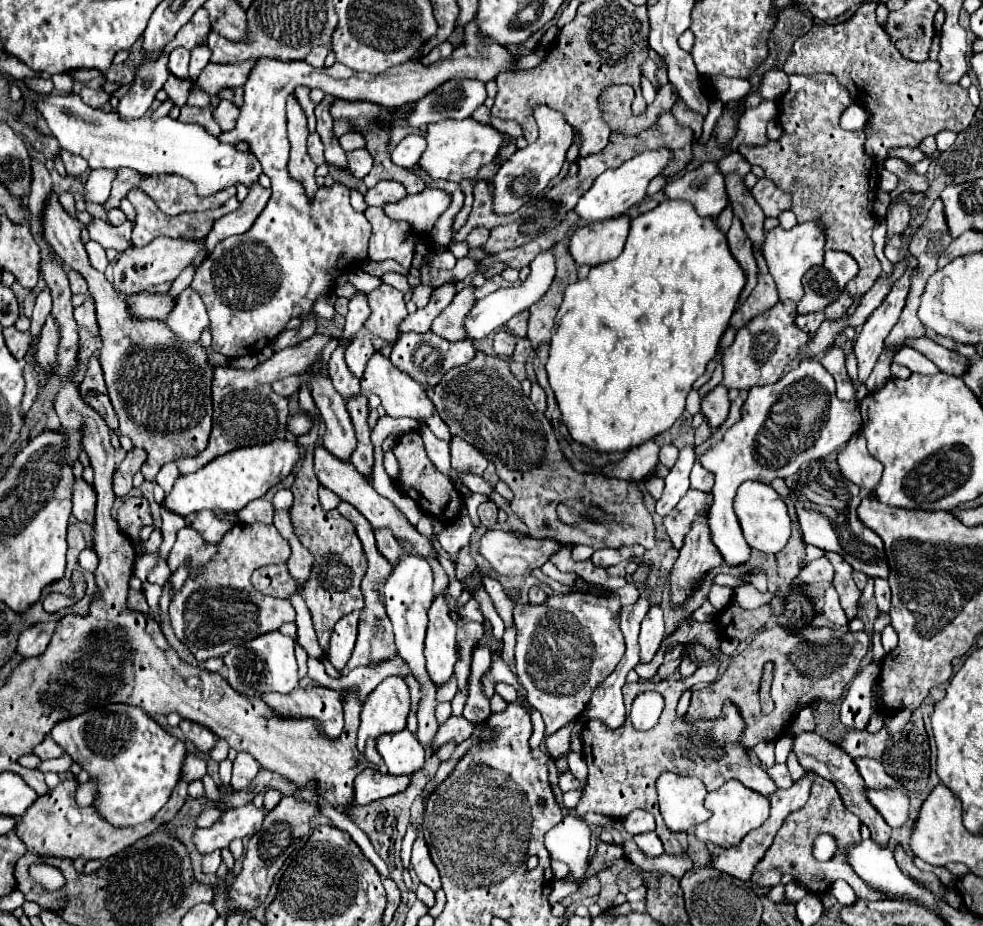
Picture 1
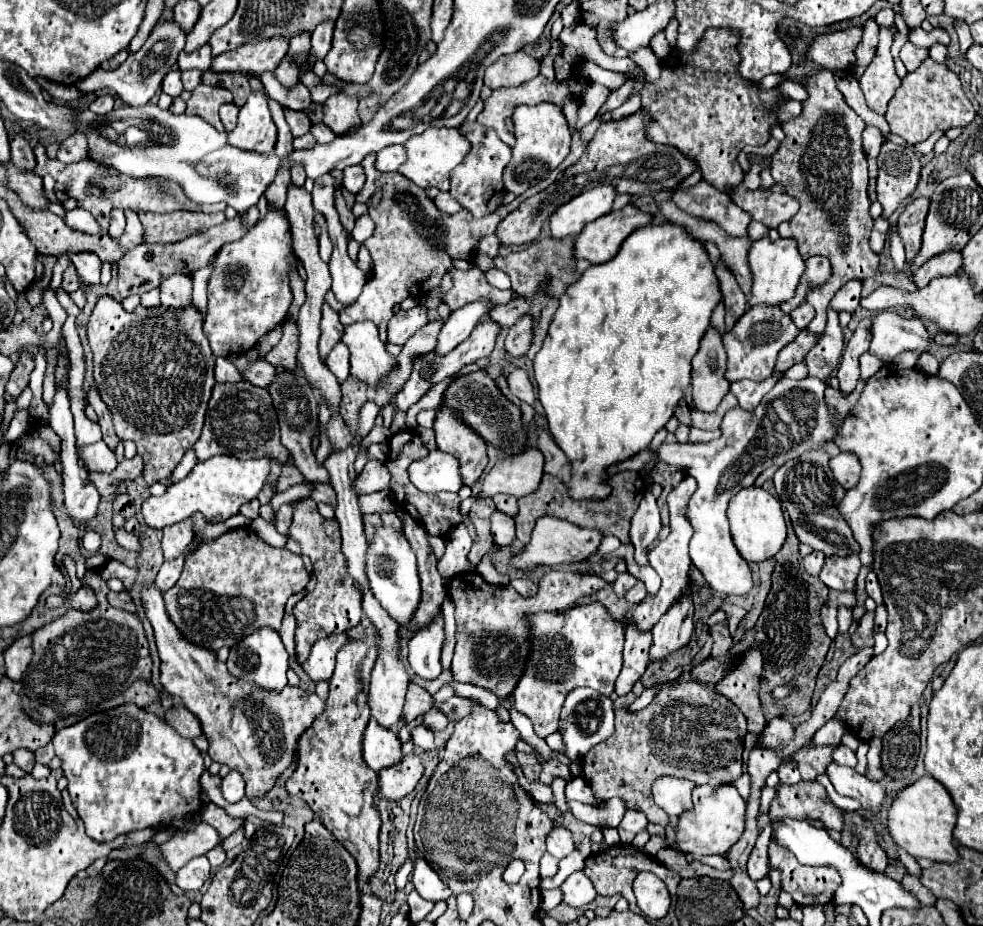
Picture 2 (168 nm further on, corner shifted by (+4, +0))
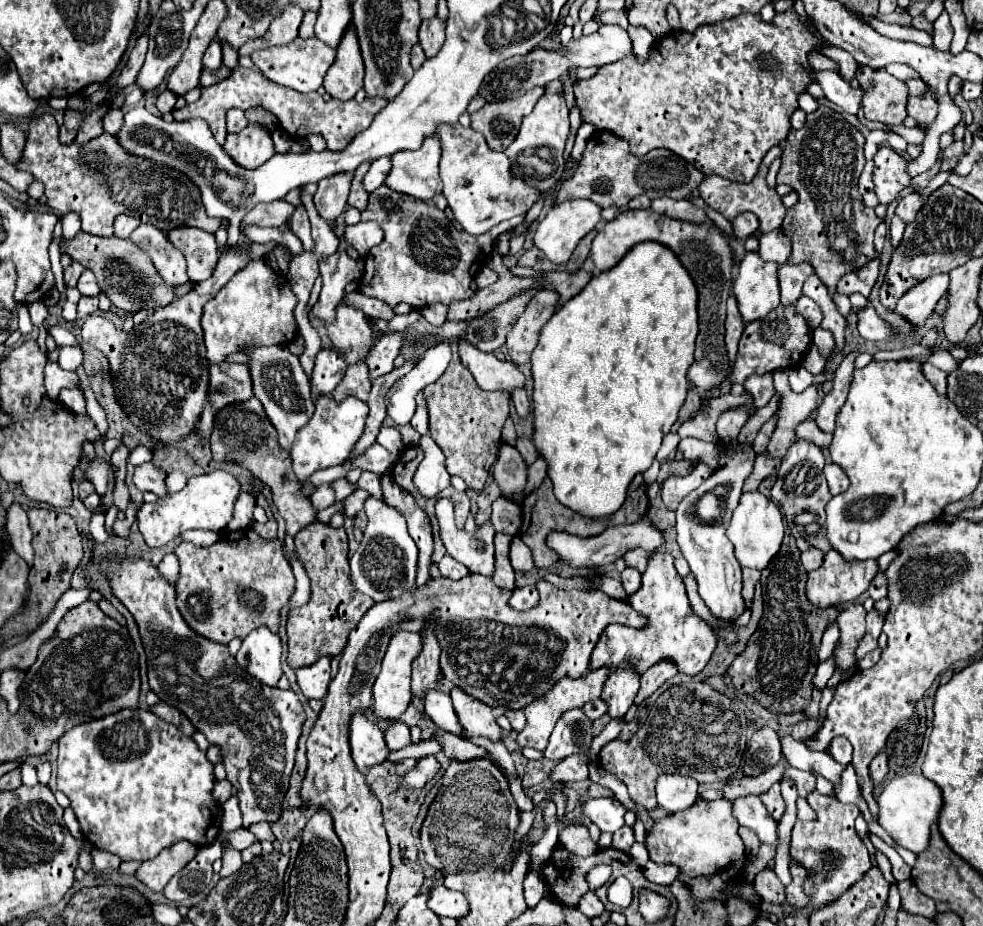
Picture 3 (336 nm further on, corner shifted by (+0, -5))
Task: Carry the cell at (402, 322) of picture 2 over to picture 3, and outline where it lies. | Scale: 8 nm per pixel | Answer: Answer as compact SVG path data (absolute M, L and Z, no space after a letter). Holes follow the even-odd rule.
M385 333L377 347L373 347L373 355L369 355L369 377L381 377L393 369L393 359L399 355L401 347L407 343L407 333Z

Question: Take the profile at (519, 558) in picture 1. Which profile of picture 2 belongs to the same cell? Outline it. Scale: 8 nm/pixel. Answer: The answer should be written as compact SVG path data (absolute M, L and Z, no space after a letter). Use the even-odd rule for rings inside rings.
M543 516L537 520L533 528L531 542L525 546L525 550L519 556L511 558L511 564L515 568L533 568L539 564L549 564L549 566L559 566L559 564L571 564L571 562L585 562L591 554L599 550L599 544L603 540L603 534L599 530L587 530L587 528L577 528L571 522L557 520L551 516Z

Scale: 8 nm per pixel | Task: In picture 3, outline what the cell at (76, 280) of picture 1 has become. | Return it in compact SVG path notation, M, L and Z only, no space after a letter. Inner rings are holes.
M71 263L67 269L65 269L65 285L67 287L77 287L77 281L79 281L79 275L83 273L83 267L81 263Z

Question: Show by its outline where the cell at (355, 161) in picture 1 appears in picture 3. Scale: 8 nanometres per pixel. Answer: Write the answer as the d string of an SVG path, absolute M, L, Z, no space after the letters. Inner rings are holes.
M369 165L357 167L355 177L353 177L353 185L351 185L351 195L349 195L349 205L357 207L359 211L363 211L367 207L367 197L369 197L369 193L363 189L363 175L367 173L367 169L369 169Z

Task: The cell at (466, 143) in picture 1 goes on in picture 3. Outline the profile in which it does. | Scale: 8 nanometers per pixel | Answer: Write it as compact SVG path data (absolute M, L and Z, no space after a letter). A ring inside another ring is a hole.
M431 135L417 151L399 151L391 157L391 173L385 181L397 193L407 193L417 199L433 199L443 191L439 177L441 139Z

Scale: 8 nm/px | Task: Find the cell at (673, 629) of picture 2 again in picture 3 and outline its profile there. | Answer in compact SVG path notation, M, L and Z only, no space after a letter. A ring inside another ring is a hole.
M661 659L655 665L651 665L643 675L641 675L641 689L635 697L635 703L639 705L643 699L647 699L653 691L657 691L667 679L671 679L677 673L677 665L671 659Z

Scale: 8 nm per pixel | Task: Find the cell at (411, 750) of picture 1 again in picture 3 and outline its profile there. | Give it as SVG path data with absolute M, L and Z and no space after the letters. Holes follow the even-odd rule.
M363 713L353 715L349 743L353 761L361 773L367 773L375 765L387 761L389 749L385 743L385 733Z

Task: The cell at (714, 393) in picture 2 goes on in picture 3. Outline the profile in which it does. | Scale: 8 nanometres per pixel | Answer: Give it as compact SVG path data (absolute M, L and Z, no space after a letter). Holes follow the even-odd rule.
M623 211L617 219L605 223L605 227L595 235L591 247L591 259L599 271L607 271L621 261L621 257L641 241L659 241L675 251L687 271L693 275L695 285L699 289L699 335L697 335L697 349L695 349L695 363L689 369L691 385L707 393L711 389L721 387L731 371L731 361L725 347L725 301L731 295L733 285L733 263L731 251L725 243L723 235L715 229L705 225L693 225L685 221L677 221L665 215L657 215L655 211Z

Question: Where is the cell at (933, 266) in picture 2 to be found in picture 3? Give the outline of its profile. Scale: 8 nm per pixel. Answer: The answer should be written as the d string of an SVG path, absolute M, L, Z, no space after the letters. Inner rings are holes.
M949 273L931 275L929 279L923 279L915 287L911 287L897 303L895 311L905 315L913 325L921 327L925 319L933 313L937 301L945 295L949 287Z

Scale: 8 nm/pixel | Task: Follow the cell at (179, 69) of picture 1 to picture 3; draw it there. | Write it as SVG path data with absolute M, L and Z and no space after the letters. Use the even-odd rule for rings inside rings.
M165 89L165 91L159 95L157 107L159 107L159 111L161 111L161 113L165 113L165 111L173 111L173 107L175 107L175 101L177 101L177 95L175 95L173 91Z

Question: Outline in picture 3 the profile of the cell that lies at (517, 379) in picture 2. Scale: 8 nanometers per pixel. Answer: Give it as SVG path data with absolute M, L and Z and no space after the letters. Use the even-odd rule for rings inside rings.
M467 341L459 343L459 355L465 367L473 371L475 381L485 391L515 391L525 385L525 375L511 361L499 361L491 353L483 353L469 345Z

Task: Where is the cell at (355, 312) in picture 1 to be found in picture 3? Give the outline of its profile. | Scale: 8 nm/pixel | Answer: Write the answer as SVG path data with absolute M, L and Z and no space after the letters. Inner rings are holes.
M353 173L349 175L333 175L333 179L323 179L317 187L315 193L315 207L319 215L327 221L331 229L335 229L337 217L345 211L347 207L347 197L349 197L349 187L351 187Z

